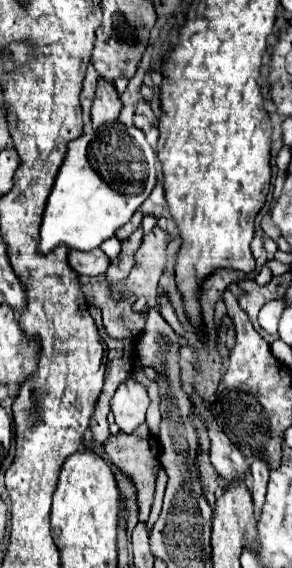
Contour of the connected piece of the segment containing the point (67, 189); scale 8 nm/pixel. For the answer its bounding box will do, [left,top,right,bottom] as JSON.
[38,122,158,254]

